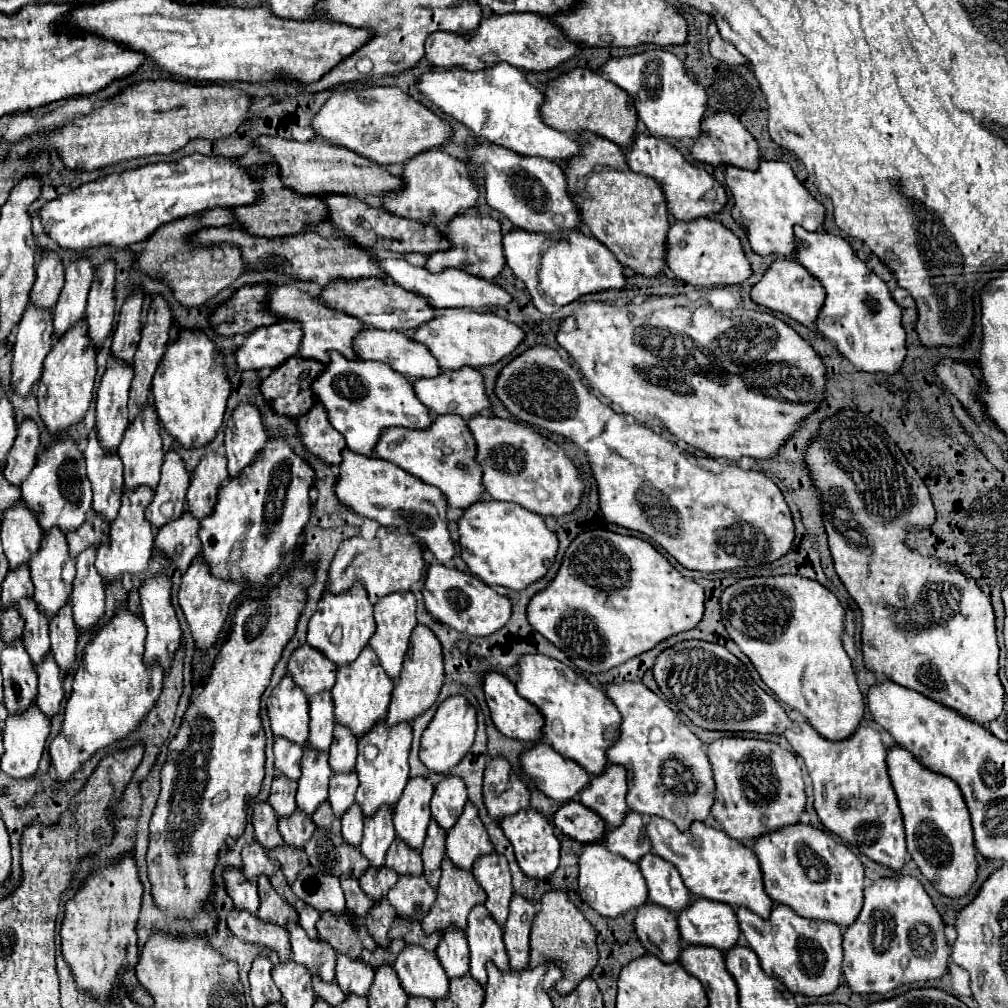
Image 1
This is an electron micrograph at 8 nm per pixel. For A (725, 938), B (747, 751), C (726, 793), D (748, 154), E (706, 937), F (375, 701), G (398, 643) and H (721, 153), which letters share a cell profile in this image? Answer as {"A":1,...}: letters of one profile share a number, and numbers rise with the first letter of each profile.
{"A":1,"B":2,"C":2,"D":3,"E":1,"F":4,"G":5,"H":3}

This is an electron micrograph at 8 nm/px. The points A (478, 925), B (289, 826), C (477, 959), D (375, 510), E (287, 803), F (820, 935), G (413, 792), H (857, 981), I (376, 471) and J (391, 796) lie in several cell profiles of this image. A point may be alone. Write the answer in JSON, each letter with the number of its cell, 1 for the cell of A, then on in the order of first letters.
{"A":1,"B":2,"C":1,"D":3,"E":4,"F":5,"G":6,"H":7,"I":3,"J":8}

